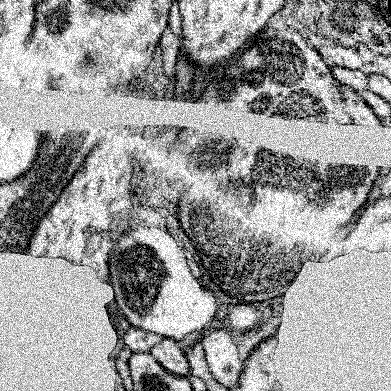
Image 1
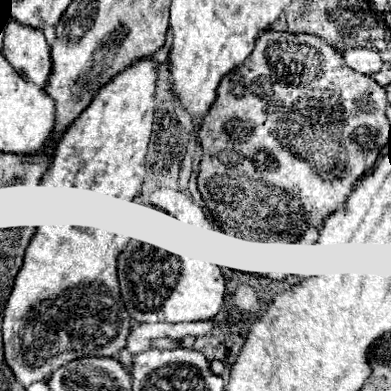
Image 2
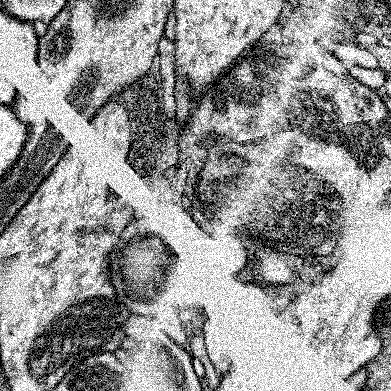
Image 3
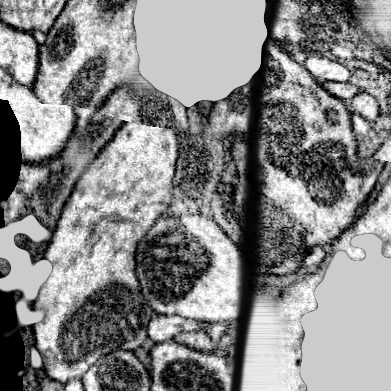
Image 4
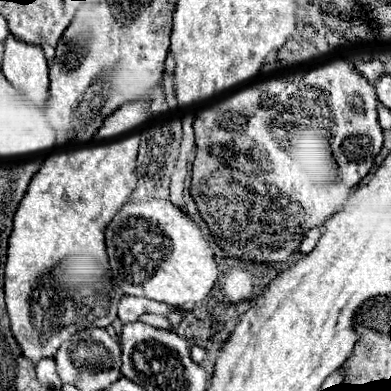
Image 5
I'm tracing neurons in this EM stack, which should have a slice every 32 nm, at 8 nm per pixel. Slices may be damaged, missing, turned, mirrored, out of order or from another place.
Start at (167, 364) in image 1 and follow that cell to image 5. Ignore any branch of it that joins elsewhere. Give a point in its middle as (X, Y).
(158, 322)

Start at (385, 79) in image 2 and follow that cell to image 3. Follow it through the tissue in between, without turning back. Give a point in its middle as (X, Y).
(372, 77)

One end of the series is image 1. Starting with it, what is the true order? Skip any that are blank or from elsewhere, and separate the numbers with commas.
1, 3, 4, 5, 2

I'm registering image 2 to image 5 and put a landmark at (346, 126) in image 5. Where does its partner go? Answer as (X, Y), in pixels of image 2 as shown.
(353, 120)

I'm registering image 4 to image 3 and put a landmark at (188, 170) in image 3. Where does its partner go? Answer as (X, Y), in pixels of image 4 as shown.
(213, 188)

